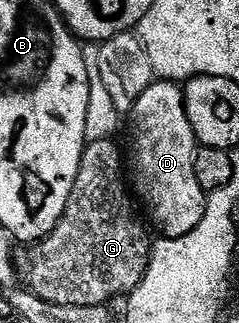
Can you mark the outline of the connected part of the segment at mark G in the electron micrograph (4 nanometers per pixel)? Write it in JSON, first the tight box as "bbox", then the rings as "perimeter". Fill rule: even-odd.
{"bbox":[26,138,150,306],"perimeter":[[[112,138],[93,140],[85,147],[74,190],[70,190],[70,198],[58,226],[54,226],[54,230],[43,240],[31,245],[32,269],[28,272],[26,284],[34,295],[46,302],[60,303],[62,306],[104,306],[109,303],[107,300],[130,293],[148,270],[150,237],[144,233],[145,221],[136,217],[129,185],[128,188],[124,185],[124,172],[120,169],[120,152],[116,149],[116,142]]]}

